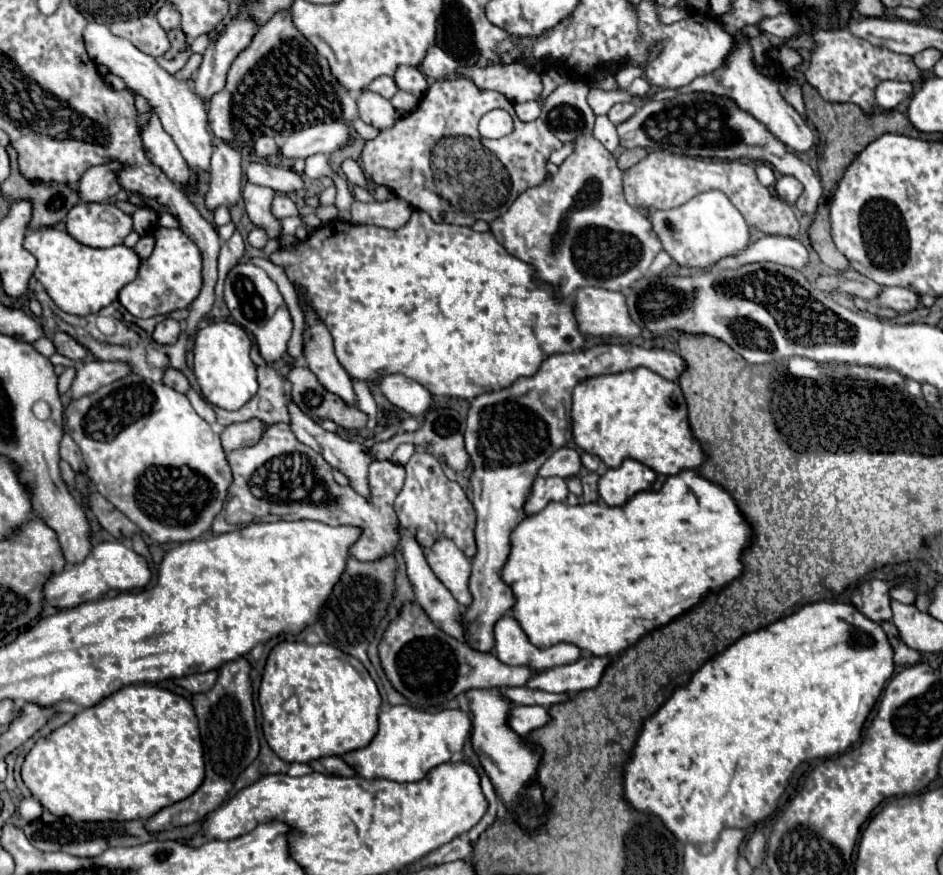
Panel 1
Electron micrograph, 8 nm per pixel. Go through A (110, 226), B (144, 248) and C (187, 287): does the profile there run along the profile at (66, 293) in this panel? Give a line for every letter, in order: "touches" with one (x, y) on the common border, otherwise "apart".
A: touches (89, 245)
B: touches (136, 253)
C: touches (130, 281)

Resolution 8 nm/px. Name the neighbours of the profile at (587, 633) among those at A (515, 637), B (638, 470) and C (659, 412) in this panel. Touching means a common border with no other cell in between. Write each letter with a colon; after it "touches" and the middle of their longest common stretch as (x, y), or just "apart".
A: touches (544, 647)
B: touches (626, 501)
C: touches (680, 471)

